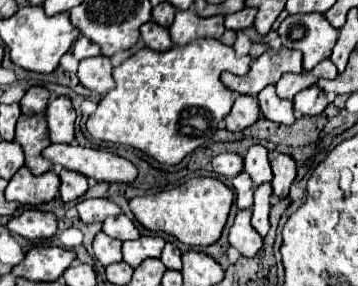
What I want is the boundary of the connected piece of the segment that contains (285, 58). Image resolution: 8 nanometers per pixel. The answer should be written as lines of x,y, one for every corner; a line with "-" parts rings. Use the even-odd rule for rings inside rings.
286,46
280,50
266,50
252,62
248,74
234,76
232,72
224,72
220,80
234,92
256,96
268,84
276,84
284,72
302,72
302,54
298,50

